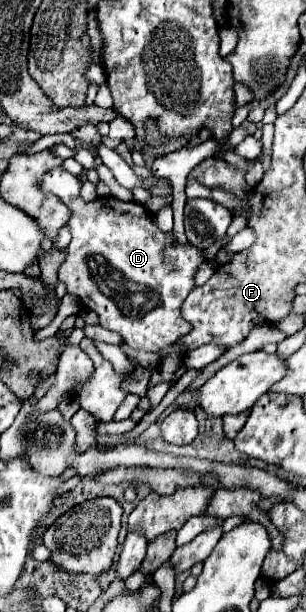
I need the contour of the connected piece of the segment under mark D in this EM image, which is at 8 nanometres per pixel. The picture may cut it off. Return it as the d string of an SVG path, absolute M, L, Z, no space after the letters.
M55 167L41 177L41 189L45 193L57 195L71 211L71 219L67 221L71 229L71 243L65 247L67 257L57 269L59 281L67 285L71 295L79 297L81 305L99 315L99 323L105 329L119 333L129 347L159 351L175 343L181 335L191 331L191 323L181 317L181 305L189 291L195 287L193 277L197 267L203 263L201 251L193 245L179 245L173 233L161 233L143 205L135 201L125 203L113 195L97 197L95 201L87 203L81 199L81 186L82 181L67 173L63 167Z

